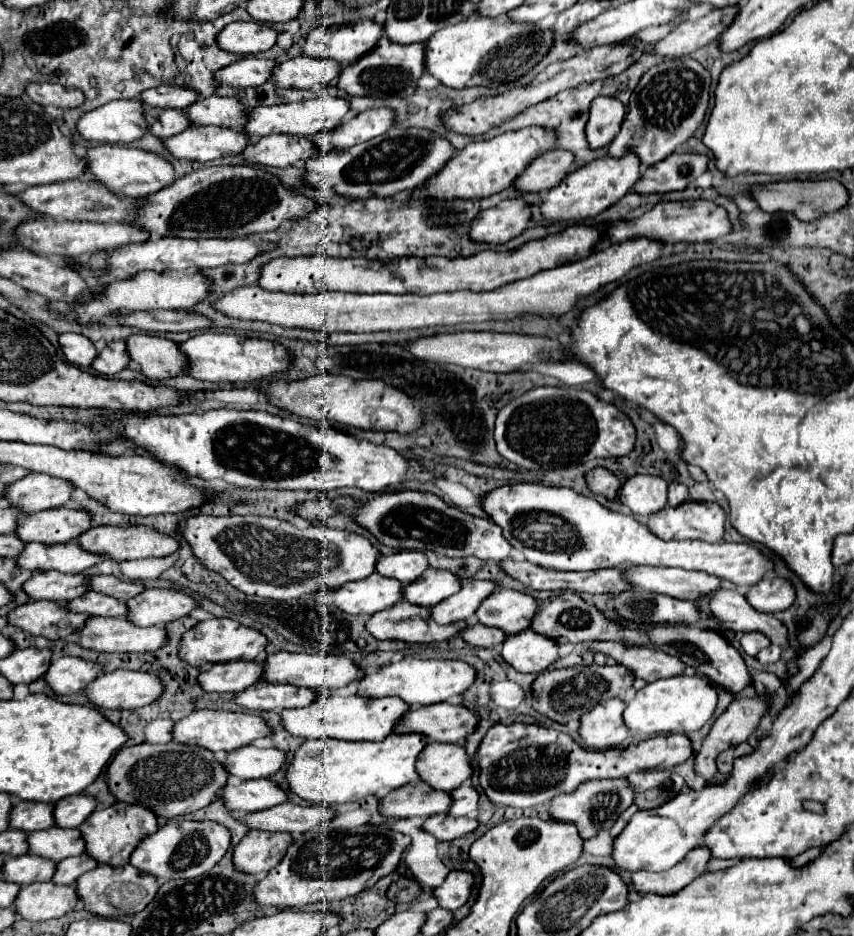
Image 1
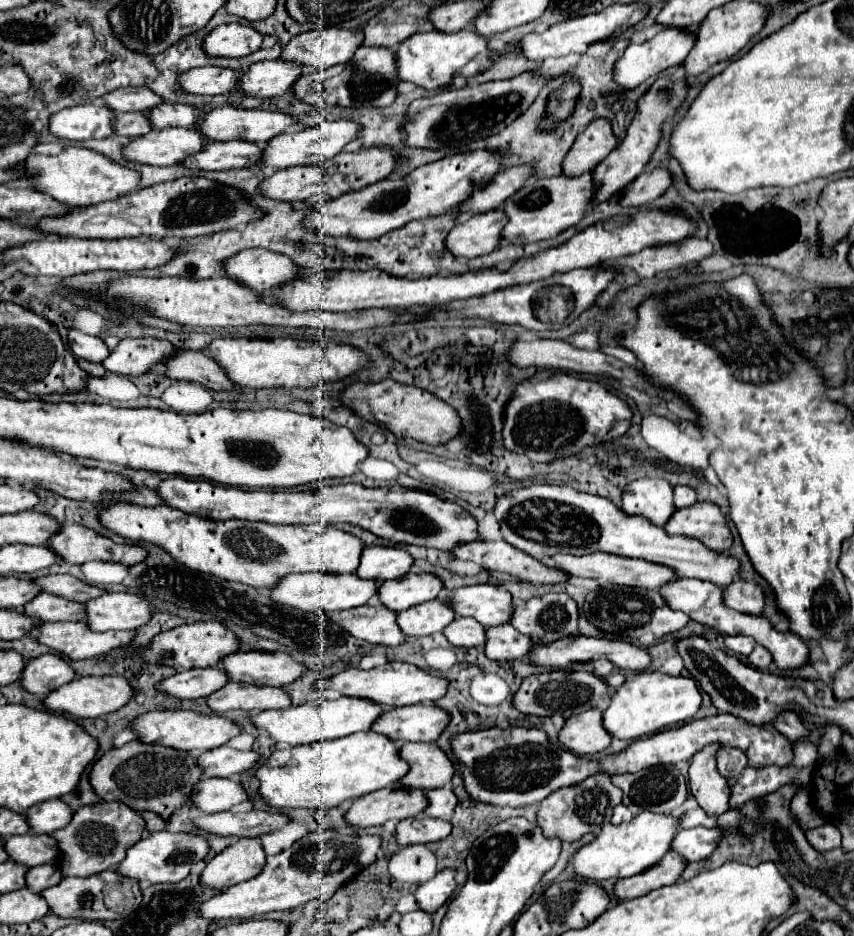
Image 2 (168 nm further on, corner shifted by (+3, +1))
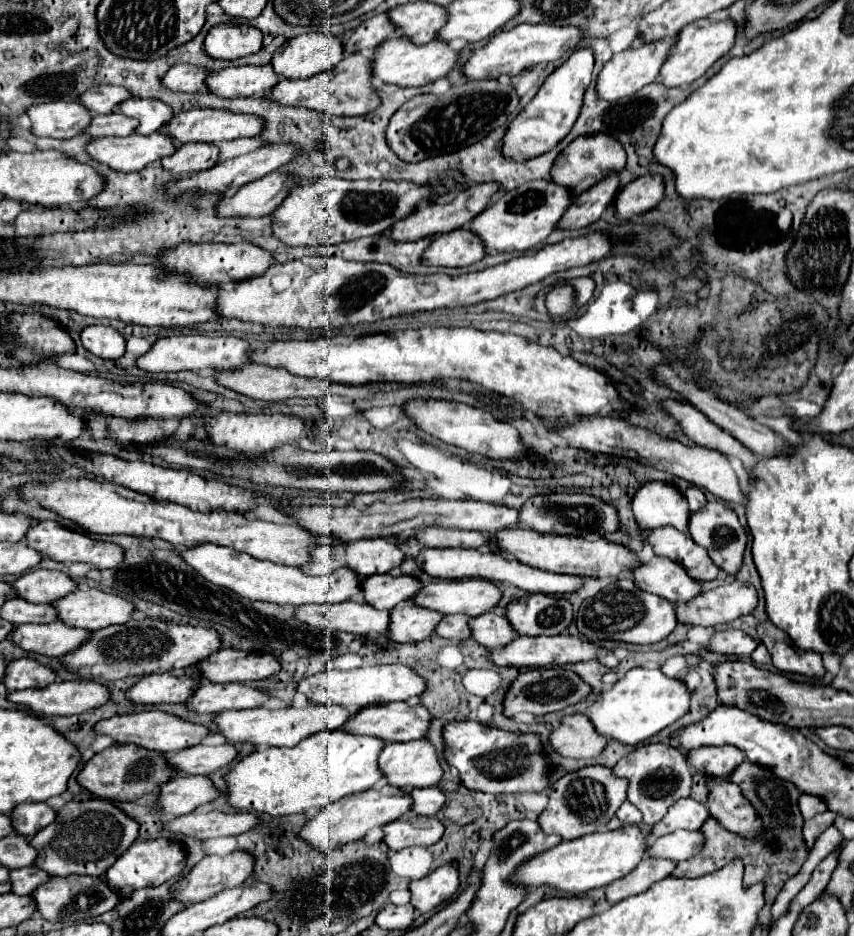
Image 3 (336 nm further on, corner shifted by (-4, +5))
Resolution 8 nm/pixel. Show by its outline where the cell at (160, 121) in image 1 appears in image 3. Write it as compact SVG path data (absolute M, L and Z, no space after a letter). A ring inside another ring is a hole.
M99 114L91 120L91 126L87 128L85 134L93 136L93 138L103 138L103 136L129 136L135 132L139 124L135 122L135 118L127 118L125 114Z

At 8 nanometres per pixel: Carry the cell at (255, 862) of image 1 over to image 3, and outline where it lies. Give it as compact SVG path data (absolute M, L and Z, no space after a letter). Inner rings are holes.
M237 850L227 856L211 854L173 886L173 894L185 904L195 904L221 890L243 884L251 876L253 868L255 862L251 862L251 854L247 854L247 850Z

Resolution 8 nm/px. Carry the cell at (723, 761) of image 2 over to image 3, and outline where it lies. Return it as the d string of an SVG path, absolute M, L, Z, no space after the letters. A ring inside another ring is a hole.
M703 746L689 752L689 766L705 772L707 776L729 778L731 772L745 760L745 754L737 746Z

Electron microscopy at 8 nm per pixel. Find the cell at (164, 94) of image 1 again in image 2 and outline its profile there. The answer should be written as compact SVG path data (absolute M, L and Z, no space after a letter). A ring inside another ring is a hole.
M118 88L100 96L100 100L112 112L144 112L162 102L162 98L156 98L148 88Z

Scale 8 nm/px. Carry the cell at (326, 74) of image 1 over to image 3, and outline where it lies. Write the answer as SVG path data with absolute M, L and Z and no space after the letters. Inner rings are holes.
M271 64L265 66L233 66L219 72L213 72L207 78L209 92L223 98L241 98L241 96L267 96L271 88L279 82Z

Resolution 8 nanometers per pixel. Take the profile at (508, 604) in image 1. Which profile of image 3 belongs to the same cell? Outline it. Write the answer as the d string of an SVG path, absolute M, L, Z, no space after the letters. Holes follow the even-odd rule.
M459 580L425 584L413 602L441 614L461 612L469 616L479 616L487 610L493 610L499 604L501 596L501 590L493 582Z

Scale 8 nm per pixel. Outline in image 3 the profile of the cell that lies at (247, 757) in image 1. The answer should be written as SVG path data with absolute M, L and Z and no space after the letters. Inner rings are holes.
M211 733L201 741L199 746L191 746L177 754L171 754L167 760L181 774L211 774L237 758L237 749L243 744L224 744L227 740L220 733ZM221 745L221 746L203 746ZM236 747L236 748L235 748Z

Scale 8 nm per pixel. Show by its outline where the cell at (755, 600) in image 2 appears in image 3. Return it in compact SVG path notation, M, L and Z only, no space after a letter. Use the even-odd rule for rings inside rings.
M735 580L711 592L703 592L683 606L677 606L677 618L681 624L715 626L753 614L755 606L757 606L755 586Z

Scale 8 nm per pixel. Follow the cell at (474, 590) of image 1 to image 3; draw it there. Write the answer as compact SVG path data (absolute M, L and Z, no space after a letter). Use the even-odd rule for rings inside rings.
M403 602L391 610L391 624L387 636L395 642L419 642L435 632L443 614L427 610L413 602Z

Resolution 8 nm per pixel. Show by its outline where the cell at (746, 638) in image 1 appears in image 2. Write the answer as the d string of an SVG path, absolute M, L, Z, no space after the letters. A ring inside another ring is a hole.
M726 636L724 644L728 650L732 650L734 654L740 654L740 656L748 656L756 646L756 642L752 642L752 638L748 638L748 636Z

